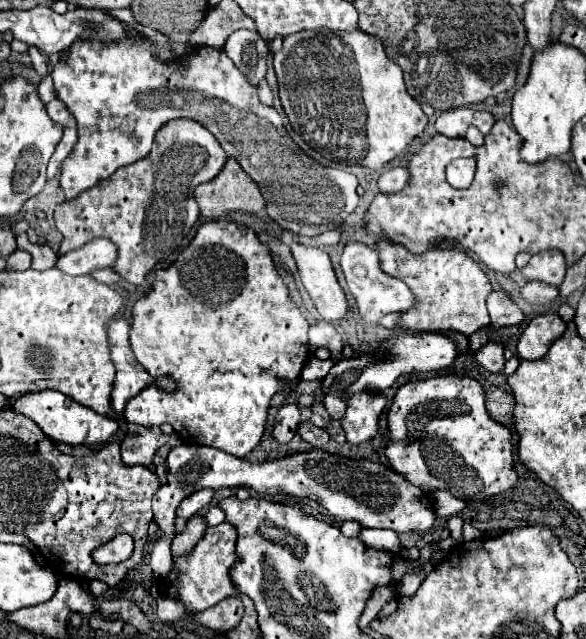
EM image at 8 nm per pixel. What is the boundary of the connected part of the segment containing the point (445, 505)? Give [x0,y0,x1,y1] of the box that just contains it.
[433,492,467,518]

